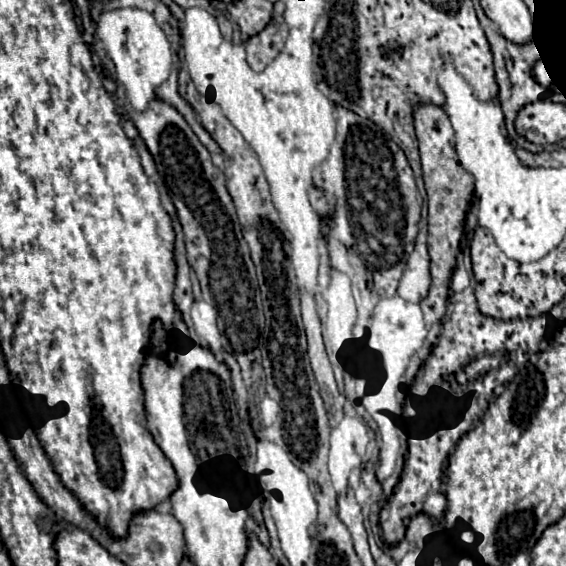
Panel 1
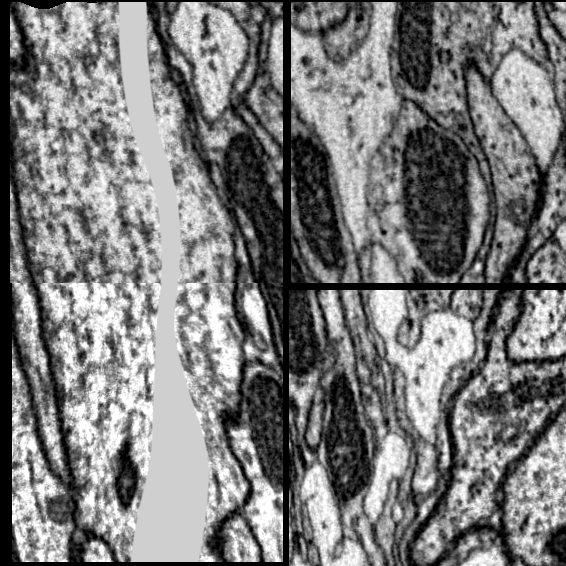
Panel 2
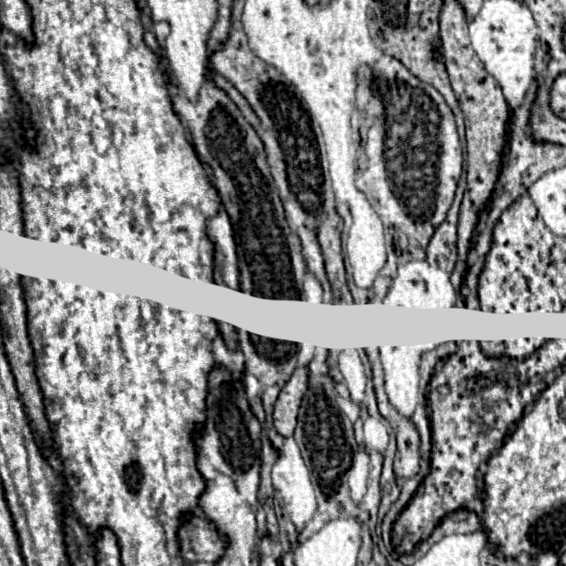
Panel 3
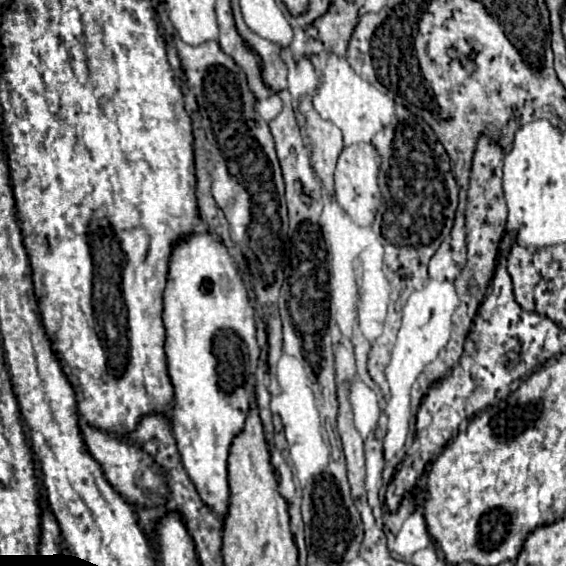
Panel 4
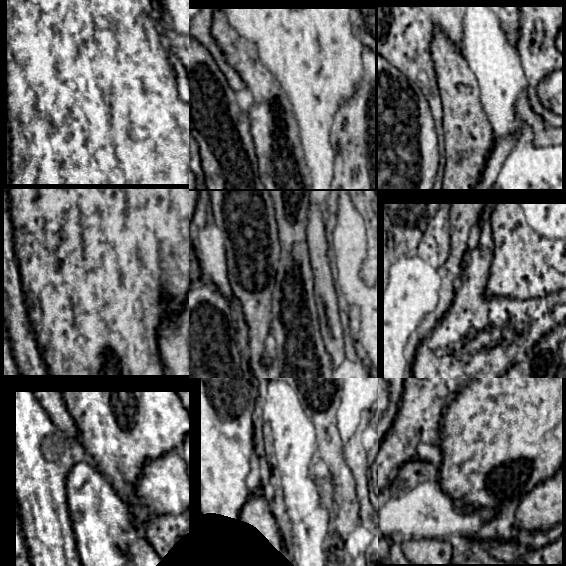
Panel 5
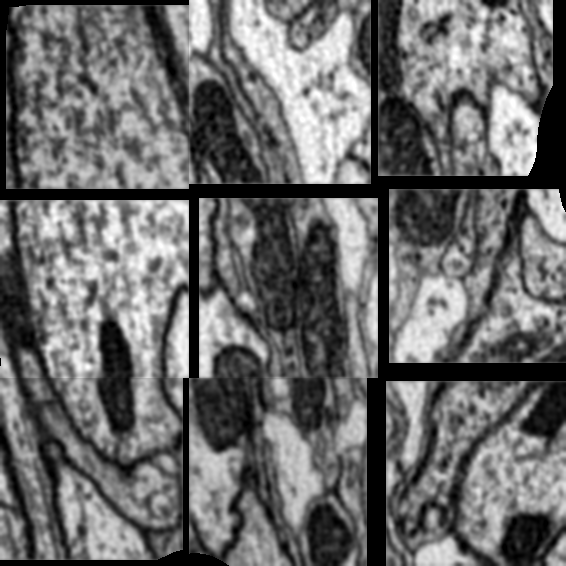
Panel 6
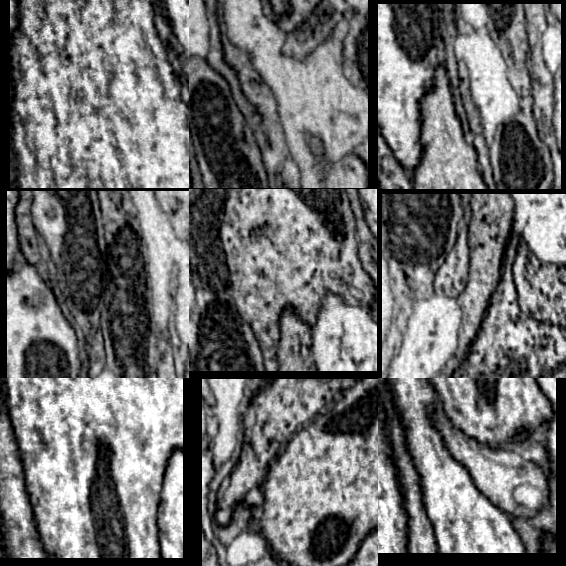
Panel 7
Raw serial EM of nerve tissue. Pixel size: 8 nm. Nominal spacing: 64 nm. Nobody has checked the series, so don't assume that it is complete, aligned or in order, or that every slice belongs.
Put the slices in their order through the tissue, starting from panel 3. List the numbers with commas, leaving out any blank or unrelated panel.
3, 2, 5, 1, 6, 7, 4

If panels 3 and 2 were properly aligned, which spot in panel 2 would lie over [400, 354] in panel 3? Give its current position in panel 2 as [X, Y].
[424, 367]

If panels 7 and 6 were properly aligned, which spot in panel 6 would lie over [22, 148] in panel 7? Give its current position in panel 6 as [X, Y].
[19, 153]

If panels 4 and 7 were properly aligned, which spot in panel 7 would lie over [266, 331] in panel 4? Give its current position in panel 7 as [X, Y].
[84, 344]

